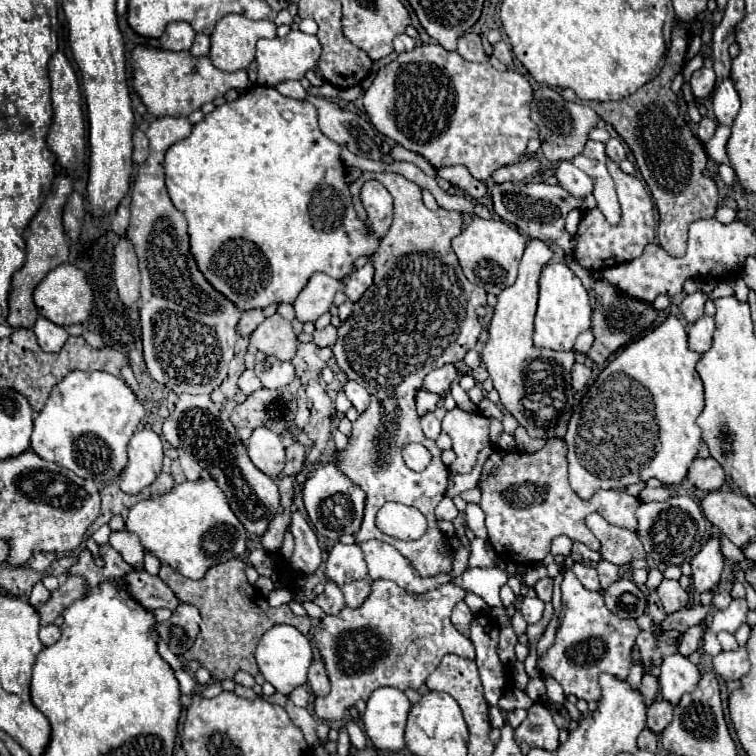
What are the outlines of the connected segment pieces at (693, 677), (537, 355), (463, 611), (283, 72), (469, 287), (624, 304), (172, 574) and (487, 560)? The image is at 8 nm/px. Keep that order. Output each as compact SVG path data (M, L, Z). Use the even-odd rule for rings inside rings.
M677 653L665 657L661 663L659 689L663 699L669 701L671 705L677 705L685 693L693 691L699 679L701 679L701 673L697 671L697 667L689 659Z
M531 239L521 261L517 281L497 295L493 319L489 325L489 341L483 347L481 359L489 371L493 387L501 397L501 405L527 429L529 437L563 439L567 423L573 415L571 367L575 351L545 351L533 347L534 319L537 309L537 281L541 269L551 259L551 249L539 239ZM529 365L529 389L525 387L525 371Z
M461 601L461 603L455 605L455 609L453 609L453 613L451 613L451 621L453 621L453 625L455 625L455 629L457 629L459 633L463 633L465 637L469 637L469 625L471 625L471 621L473 621L473 613L471 613L469 607L465 605L465 601Z
M289 31L287 37L275 39L259 39L256 43L255 61L257 64L257 85L263 87L277 87L283 81L299 81L305 77L309 69L317 67L321 57L321 43L315 35L307 35L303 31Z
M363 173L357 181L353 181L349 185L349 191L351 191L356 213L361 213L360 190L361 185L367 179L377 179L391 193L391 197L393 197L393 229L389 229L389 233L381 239L379 249L371 257L373 265L375 265L373 285L355 303L353 313L339 325L339 337L337 337L337 343L333 347L333 357L335 357L337 365L341 367L341 371L345 371L347 379L361 383L371 395L371 405L353 423L353 433L349 437L347 449L337 455L337 467L341 467L341 471L345 471L345 475L349 479L353 479L353 483L361 485L363 491L367 493L367 507L365 507L363 525L361 525L359 533L355 535L357 543L363 543L369 539L385 541L385 543L393 545L405 559L409 559L409 563L415 567L415 571L421 577L433 577L439 573L447 573L451 567L451 551L445 545L443 533L437 529L437 521L433 515L437 503L445 495L449 471L441 463L441 451L437 449L435 441L427 439L421 431L419 415L415 411L415 393L421 387L421 379L431 369L461 361L465 357L465 353L475 347L475 343L481 335L481 325L479 325L479 319L475 315L475 307L487 305L487 293L481 287L475 287L473 283L469 283L465 279L465 275L461 273L461 267L457 263L457 257L453 255L453 249L451 249L451 239L455 235L459 235L461 227L463 227L461 213L445 211L445 209L429 211L421 201L421 189L413 181L409 181L397 173ZM409 441L417 441L417 443L425 445L429 449L429 453L433 455L431 463L427 469L422 471L421 475L407 469L403 463L401 447ZM387 501L401 501L405 505L419 509L427 517L427 525L429 525L427 533L417 541L399 541L399 539L381 533L375 525L375 515Z
M569 255L565 257L565 263L569 265L569 269L581 277L583 285L587 291L595 291L595 299L597 299L597 307L593 311L593 333L595 333L595 343L591 347L591 351L587 353L587 357L595 363L605 363L617 349L621 349L623 345L631 343L633 339L641 337L645 331L649 331L653 327L653 321L657 317L655 309L649 303L641 303L635 299L629 299L625 295L617 295L617 291L613 291L613 287L609 287L609 283L601 283L601 281L593 281L591 275L587 271L583 271Z
M229 559L225 563L211 567L207 571L207 575L199 581L185 579L183 575L179 575L177 571L173 571L171 567L165 567L165 565L161 565L161 571L159 571L159 577L171 587L175 597L181 603L195 605L201 613L201 619L203 619L201 631L199 631L193 647L189 651L185 651L183 659L185 661L189 661L189 659L199 661L205 669L209 669L209 673L217 681L231 679L239 669L247 671L251 675L257 675L259 669L255 663L255 647L257 647L259 639L271 627L293 625L303 635L307 635L311 629L309 617L297 617L289 609L289 605L269 607L267 599L247 581L243 569L245 569L243 561Z
M475 539L471 543L471 557L469 557L469 565L467 569L475 569L475 567L491 567L495 561L495 553L489 547L489 541L485 539Z

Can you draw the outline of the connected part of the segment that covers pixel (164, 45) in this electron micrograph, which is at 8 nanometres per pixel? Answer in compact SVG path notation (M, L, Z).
M169 23L165 33L161 35L161 49L167 51L187 51L195 39L193 27L189 23Z

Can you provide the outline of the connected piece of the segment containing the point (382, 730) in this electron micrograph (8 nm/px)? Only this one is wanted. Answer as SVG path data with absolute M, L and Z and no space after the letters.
M381 687L367 699L363 713L363 731L375 749L403 751L403 731L411 703L393 687Z

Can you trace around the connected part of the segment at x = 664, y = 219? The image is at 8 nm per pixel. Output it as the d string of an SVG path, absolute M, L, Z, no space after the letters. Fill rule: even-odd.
M675 25L665 67L653 81L649 81L633 95L621 101L585 103L605 123L613 127L631 149L635 157L635 165L641 171L643 179L647 181L655 205L659 209L659 245L669 255L679 255L679 257L685 253L689 223L697 219L713 217L719 205L717 183L711 177L703 175L703 169L707 165L705 147L687 127L687 121L677 103L677 95L671 91L671 83L675 75L685 65L687 47L689 47L689 31L683 25Z

